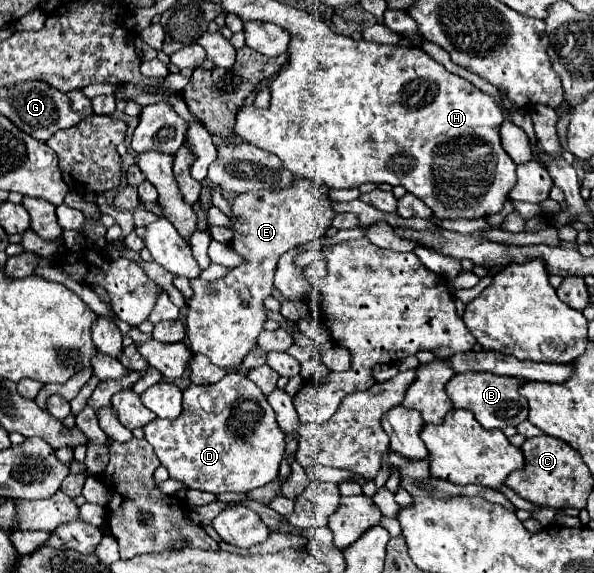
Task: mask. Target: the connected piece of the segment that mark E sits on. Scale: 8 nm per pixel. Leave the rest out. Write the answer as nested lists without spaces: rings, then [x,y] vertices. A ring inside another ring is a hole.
[[[302,177],[284,191],[250,191],[236,195],[232,207],[238,221],[232,221],[236,227],[232,243],[234,251],[246,261],[220,281],[206,283],[202,279],[192,279],[194,297],[188,305],[186,323],[188,341],[194,353],[210,357],[210,361],[222,369],[236,369],[244,361],[264,329],[264,297],[274,289],[274,271],[280,255],[300,243],[322,237],[334,219],[332,203],[330,197],[318,193],[314,179]],[[208,287],[218,289],[218,295],[210,295]]]

